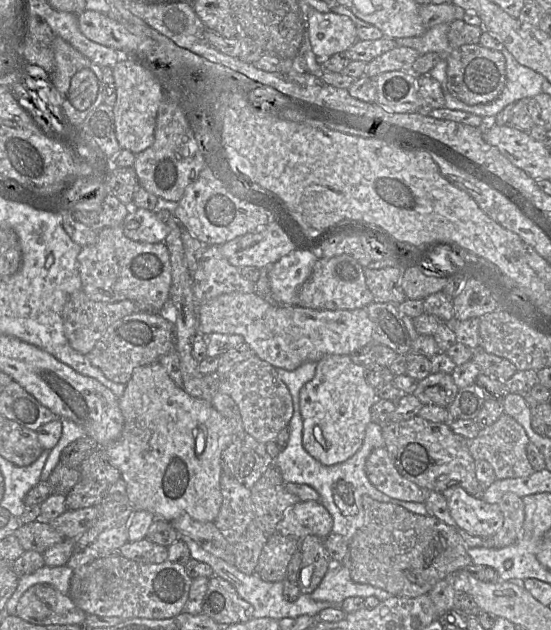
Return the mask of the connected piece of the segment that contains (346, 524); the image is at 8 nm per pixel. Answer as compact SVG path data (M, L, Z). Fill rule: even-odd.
M306 362L295 370L286 370L282 368L277 369L277 373L281 380L288 387L292 400L293 400L293 416L288 425L289 427L289 440L285 448L278 454L278 456L272 461L276 467L279 469L285 482L307 484L314 488L319 494L320 503L328 510L330 513L333 526L332 532L335 534L342 535L347 540L351 540L353 535L358 529L360 529L364 522L364 509L363 509L363 499L365 496L371 497L372 499L379 502L387 502L395 505L400 505L405 509L419 514L427 515L427 509L424 503L418 502L407 502L391 498L381 491L379 491L372 483L369 481L366 474L366 461L371 452L380 447L385 447L385 442L383 438L383 426L371 421L365 431L365 437L363 443L359 450L351 456L349 459L342 463L335 465L324 465L311 456L303 447L302 444L302 434L303 434L303 418L300 412L300 390L301 388L309 382L315 375L317 362ZM334 494L340 498L344 496L343 503L345 500L348 503L355 504L358 508L358 512L355 515L344 515L341 513L340 509L334 502Z

